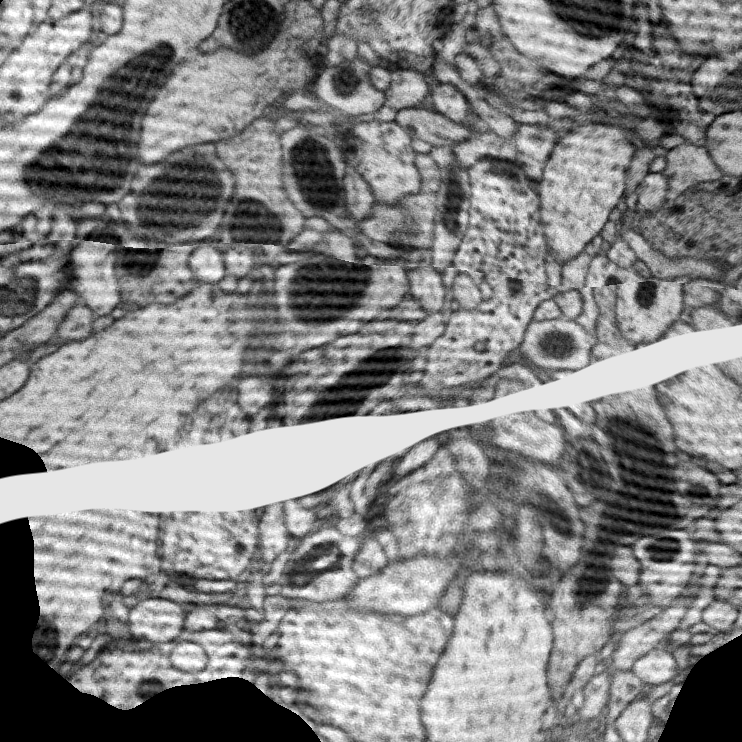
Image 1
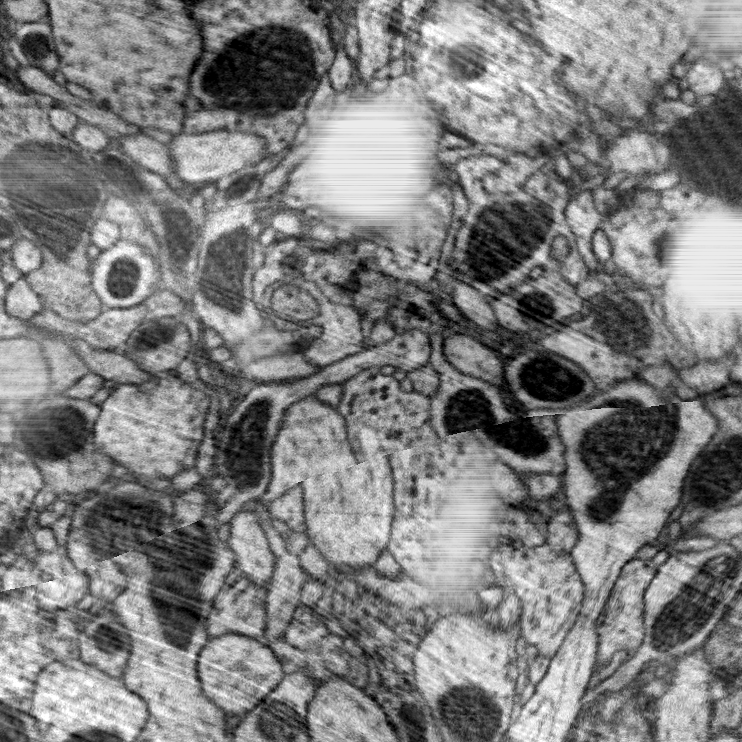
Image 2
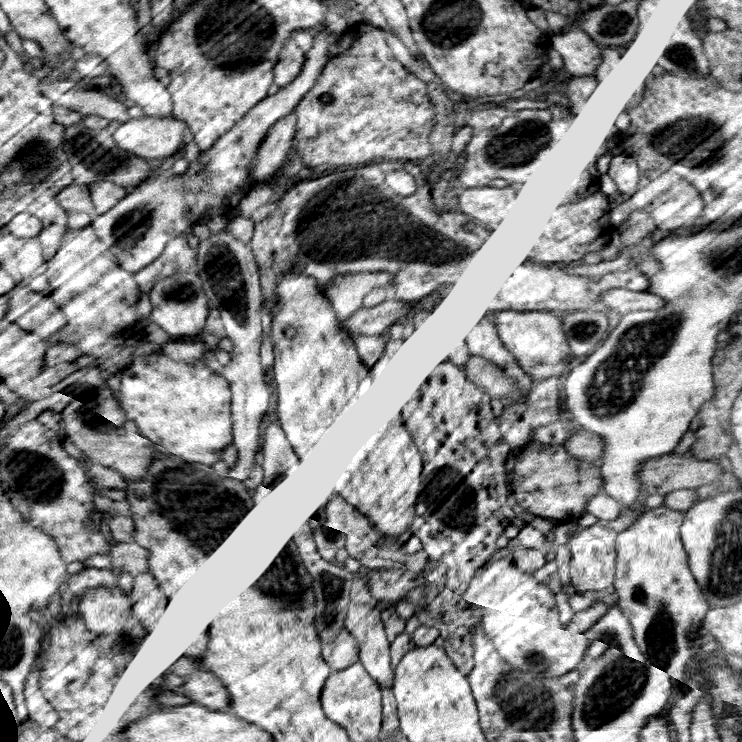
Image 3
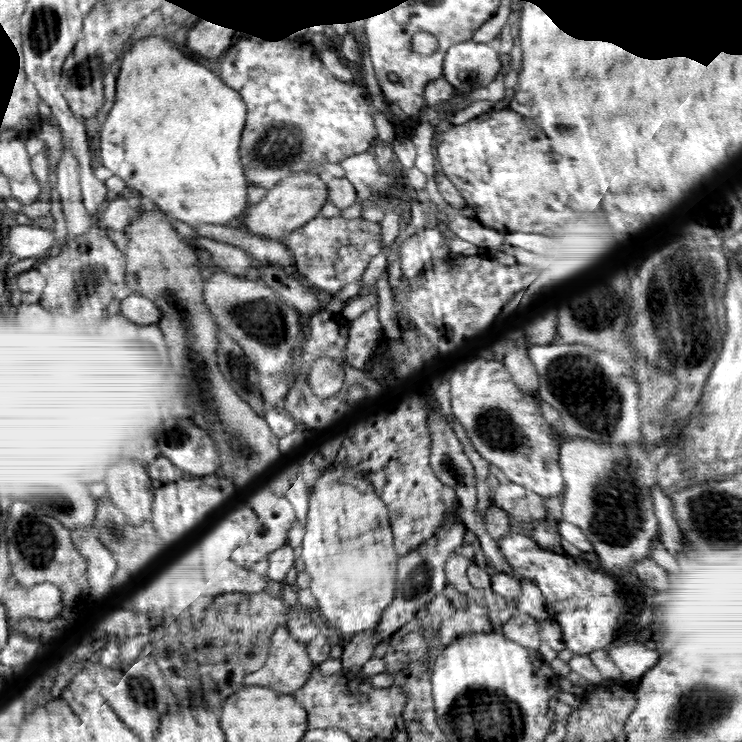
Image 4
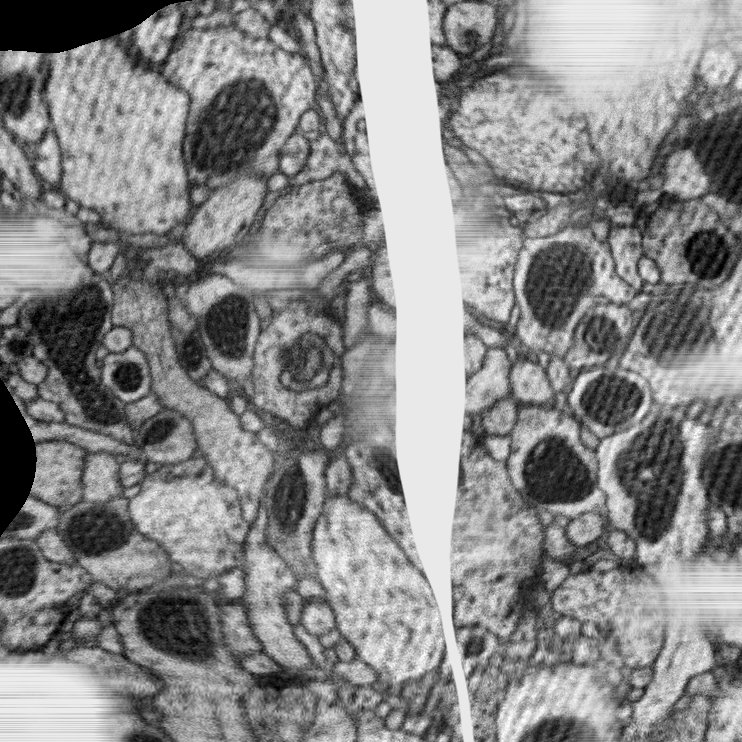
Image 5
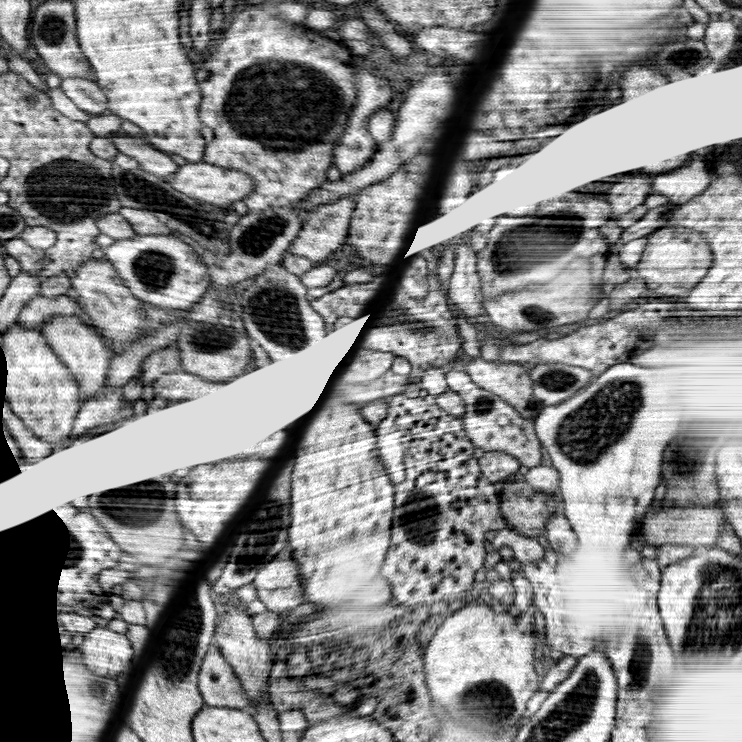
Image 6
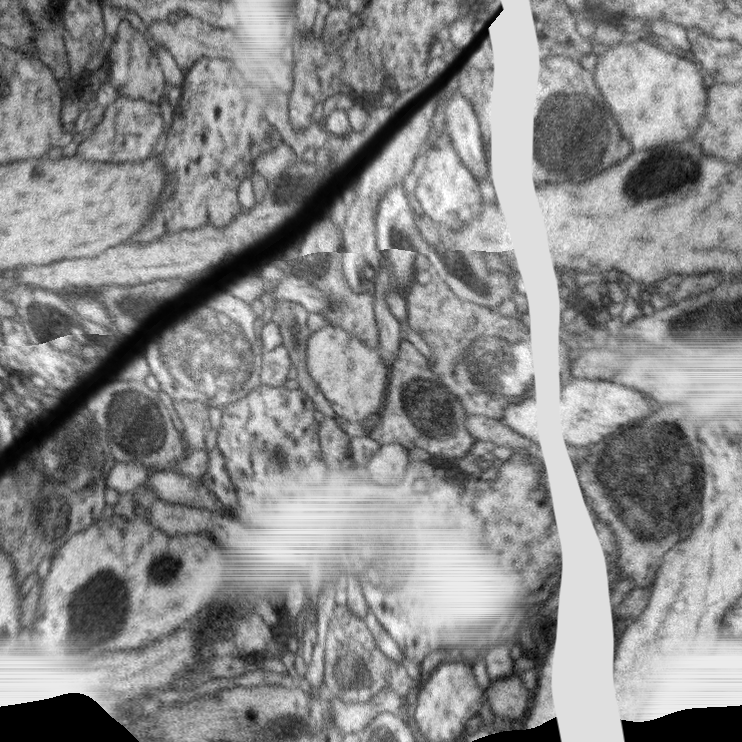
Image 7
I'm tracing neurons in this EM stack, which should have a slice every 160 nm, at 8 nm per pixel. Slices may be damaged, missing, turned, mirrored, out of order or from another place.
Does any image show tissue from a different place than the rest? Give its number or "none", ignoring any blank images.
7

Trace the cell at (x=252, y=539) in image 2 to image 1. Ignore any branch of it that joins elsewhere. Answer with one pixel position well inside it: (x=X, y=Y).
(x=646, y=297)

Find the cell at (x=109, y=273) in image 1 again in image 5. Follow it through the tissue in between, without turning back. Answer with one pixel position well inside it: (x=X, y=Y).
(x=683, y=176)

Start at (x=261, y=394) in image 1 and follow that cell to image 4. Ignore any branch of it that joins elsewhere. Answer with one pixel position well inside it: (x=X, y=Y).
(x=540, y=245)

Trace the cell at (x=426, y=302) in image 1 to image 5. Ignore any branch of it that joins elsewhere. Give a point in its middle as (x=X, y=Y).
(x=528, y=383)

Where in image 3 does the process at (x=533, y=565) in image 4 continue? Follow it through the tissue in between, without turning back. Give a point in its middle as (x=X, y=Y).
(x=593, y=551)

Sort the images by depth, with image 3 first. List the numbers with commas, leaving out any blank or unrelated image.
3, 6, 2, 5, 4, 1

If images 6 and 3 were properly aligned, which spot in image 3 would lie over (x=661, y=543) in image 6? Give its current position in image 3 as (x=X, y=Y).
(x=686, y=486)

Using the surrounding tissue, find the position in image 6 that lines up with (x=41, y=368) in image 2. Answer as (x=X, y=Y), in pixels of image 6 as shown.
(x=68, y=374)

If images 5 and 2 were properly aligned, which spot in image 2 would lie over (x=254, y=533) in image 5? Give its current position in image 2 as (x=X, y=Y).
(x=212, y=444)

